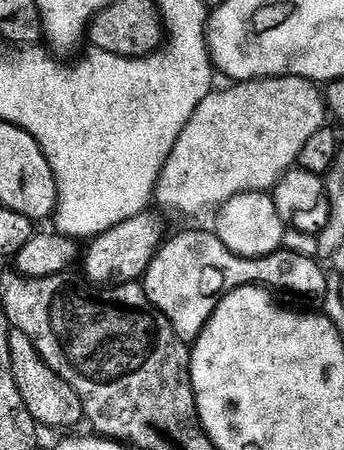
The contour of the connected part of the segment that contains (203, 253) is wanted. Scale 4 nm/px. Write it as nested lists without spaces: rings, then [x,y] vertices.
[[[215,232],[180,233],[177,237],[169,236],[160,246],[155,259],[150,263],[148,272],[142,278],[142,288],[148,297],[148,302],[172,324],[179,337],[192,343],[204,330],[206,323],[214,315],[214,311],[224,296],[244,285],[259,285],[272,291],[281,289],[282,292],[289,293],[300,304],[297,305],[300,307],[323,306],[327,295],[328,273],[318,262],[316,257],[307,257],[287,251],[277,251],[265,257],[239,257],[221,243]]]

